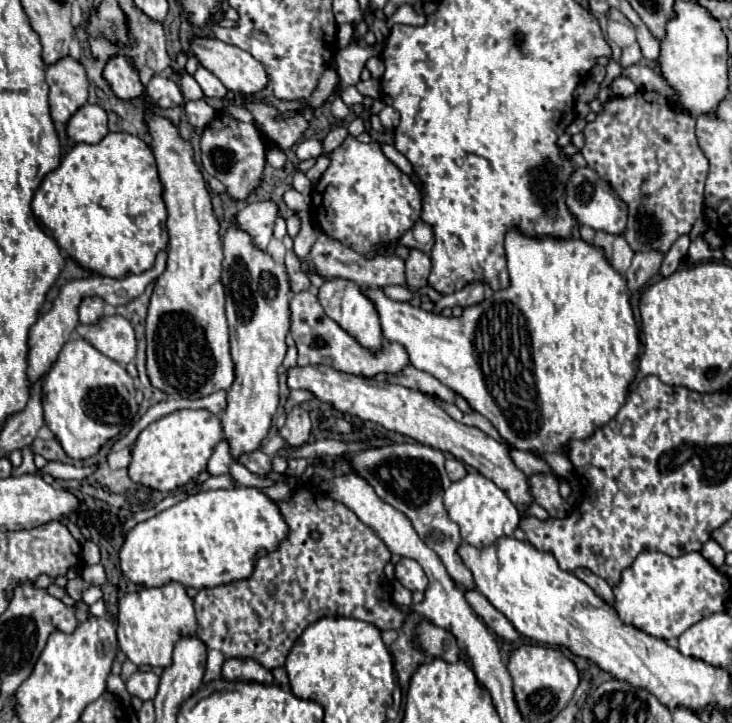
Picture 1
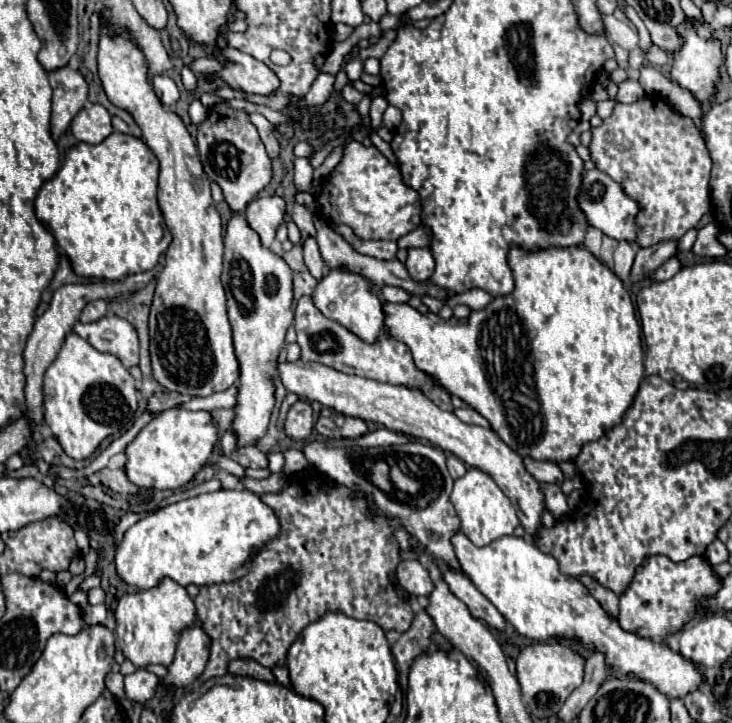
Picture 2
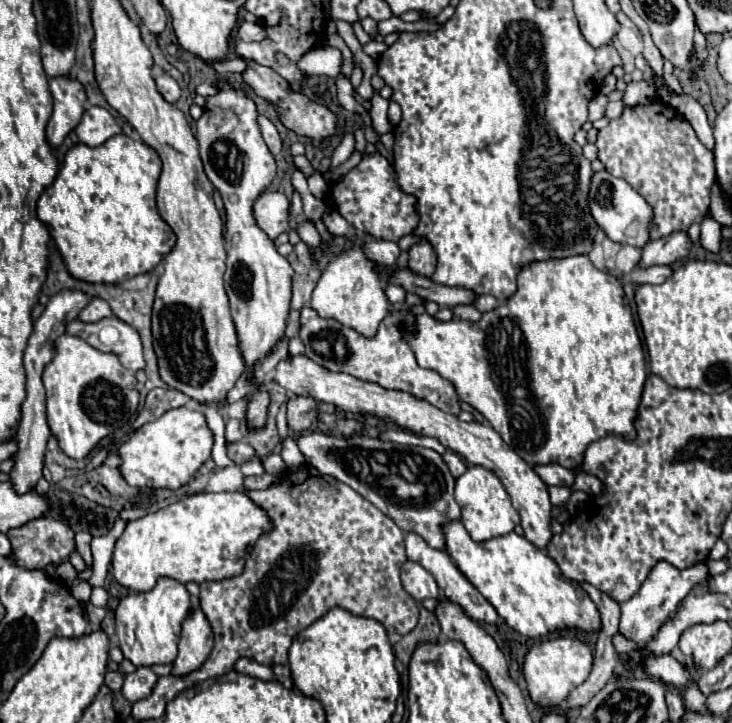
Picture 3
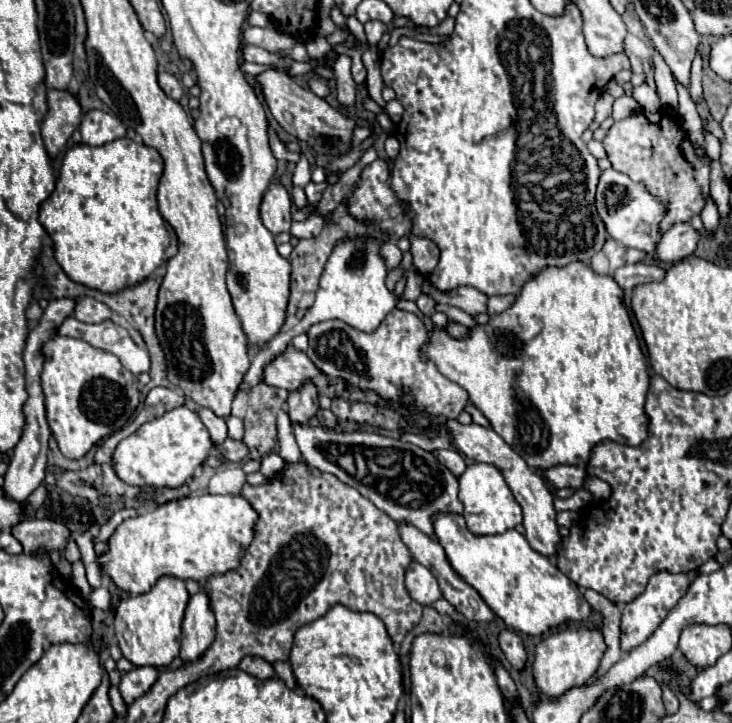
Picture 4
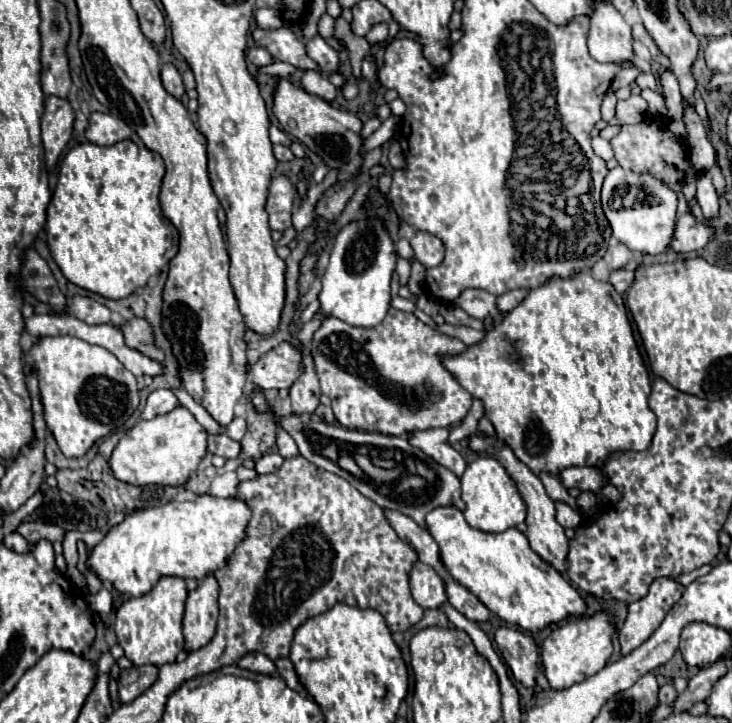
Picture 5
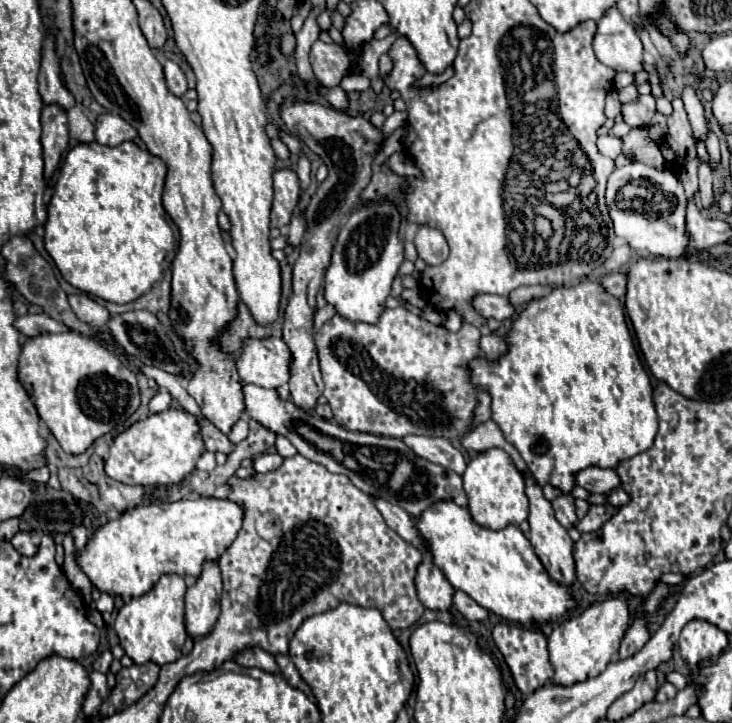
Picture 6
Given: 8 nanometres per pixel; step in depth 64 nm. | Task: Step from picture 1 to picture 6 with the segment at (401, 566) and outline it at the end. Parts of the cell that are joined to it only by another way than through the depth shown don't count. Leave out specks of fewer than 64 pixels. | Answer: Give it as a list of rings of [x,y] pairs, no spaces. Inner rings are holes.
[[[422,560],[416,570],[416,594],[420,602],[430,610],[450,610],[452,608],[452,584],[434,566],[432,560]]]

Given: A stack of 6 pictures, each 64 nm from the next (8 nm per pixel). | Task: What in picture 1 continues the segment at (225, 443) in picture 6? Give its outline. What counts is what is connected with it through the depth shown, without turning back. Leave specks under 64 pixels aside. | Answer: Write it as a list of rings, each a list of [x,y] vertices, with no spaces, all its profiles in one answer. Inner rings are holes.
[[[256,450],[252,454],[244,454],[240,458],[240,464],[244,464],[250,472],[260,474],[260,476],[272,472],[272,460],[268,460],[268,456],[262,450]]]

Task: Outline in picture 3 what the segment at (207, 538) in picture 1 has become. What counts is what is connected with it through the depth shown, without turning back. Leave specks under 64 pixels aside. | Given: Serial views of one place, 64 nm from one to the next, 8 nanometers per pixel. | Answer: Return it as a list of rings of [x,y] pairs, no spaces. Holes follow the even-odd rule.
[[[244,490],[238,492],[200,492],[192,494],[186,500],[174,502],[154,514],[146,514],[144,518],[128,522],[124,534],[118,538],[112,554],[112,574],[114,578],[136,592],[148,592],[154,588],[156,580],[162,576],[174,578],[182,584],[186,582],[216,582],[224,578],[232,578],[242,574],[244,562],[256,540],[272,530],[272,520],[266,510],[262,510]]]

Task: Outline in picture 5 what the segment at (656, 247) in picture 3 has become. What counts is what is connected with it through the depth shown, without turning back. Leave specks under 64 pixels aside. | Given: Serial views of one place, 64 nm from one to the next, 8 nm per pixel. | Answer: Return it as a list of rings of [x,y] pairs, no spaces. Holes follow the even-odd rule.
[[[684,214],[676,222],[676,230],[672,234],[672,242],[668,246],[668,252],[674,254],[688,254],[694,250],[700,250],[708,244],[712,230],[708,230],[708,224],[698,224],[692,214]]]

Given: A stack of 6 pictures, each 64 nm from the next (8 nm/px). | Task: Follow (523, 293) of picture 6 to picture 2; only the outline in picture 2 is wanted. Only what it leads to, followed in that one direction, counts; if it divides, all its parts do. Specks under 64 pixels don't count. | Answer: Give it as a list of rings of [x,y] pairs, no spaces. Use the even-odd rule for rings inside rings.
[[[476,288],[476,290],[462,292],[462,294],[454,294],[452,298],[446,298],[444,304],[448,304],[450,308],[454,308],[454,306],[458,306],[458,304],[464,304],[464,306],[468,306],[468,308],[472,308],[472,310],[482,310],[490,300],[492,300],[492,296],[490,296],[486,290]]]

